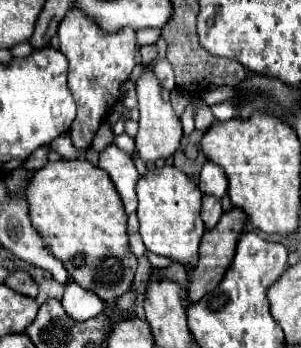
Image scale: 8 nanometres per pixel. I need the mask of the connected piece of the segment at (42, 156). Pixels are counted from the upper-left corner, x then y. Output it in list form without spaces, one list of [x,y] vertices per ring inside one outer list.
[[[38,147],[38,149],[28,157],[28,161],[24,163],[24,167],[26,167],[28,171],[38,171],[38,169],[42,169],[47,162],[47,155],[48,149],[46,149],[46,147]]]

